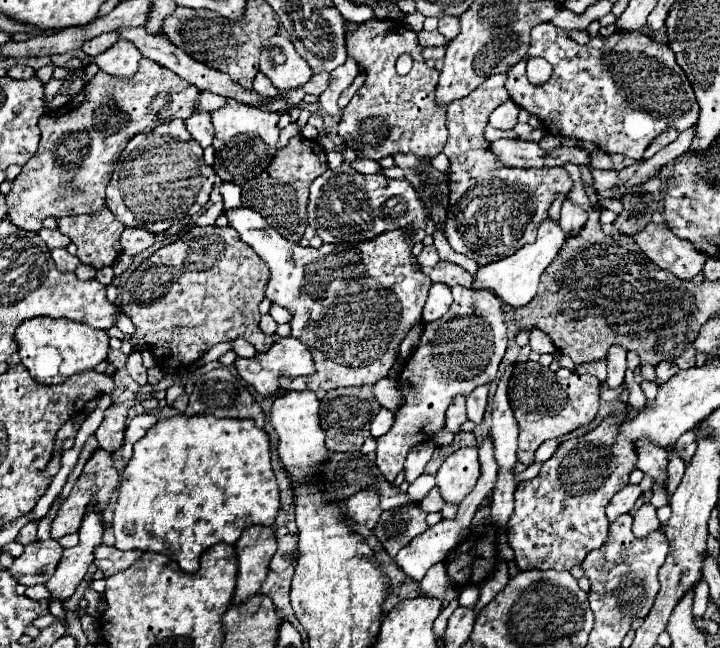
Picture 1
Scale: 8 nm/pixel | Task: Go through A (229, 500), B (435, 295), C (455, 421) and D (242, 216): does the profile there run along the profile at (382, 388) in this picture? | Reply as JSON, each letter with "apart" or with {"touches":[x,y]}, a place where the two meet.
{"A":"apart","B":"apart","C":"apart","D":{"touches":[380,379]}}

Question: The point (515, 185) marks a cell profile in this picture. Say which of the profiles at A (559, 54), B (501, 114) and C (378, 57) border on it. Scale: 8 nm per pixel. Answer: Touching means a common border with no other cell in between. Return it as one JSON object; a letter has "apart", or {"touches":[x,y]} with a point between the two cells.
{"A":{"touches":[505,87]},"B":{"touches":[495,109]},"C":{"touches":[446,129]}}

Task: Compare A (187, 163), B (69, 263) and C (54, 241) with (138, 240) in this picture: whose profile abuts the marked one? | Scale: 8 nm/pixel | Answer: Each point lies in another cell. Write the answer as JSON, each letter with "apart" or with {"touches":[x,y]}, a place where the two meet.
{"A":{"touches":[142,229]},"B":"apart","C":"apart"}

